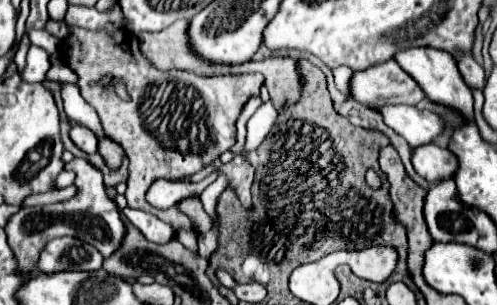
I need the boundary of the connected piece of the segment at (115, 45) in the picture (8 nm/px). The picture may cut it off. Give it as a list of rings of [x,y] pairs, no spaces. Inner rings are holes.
[[[74,26],[70,28],[70,36],[60,44],[60,60],[76,72],[82,98],[98,112],[106,138],[122,144],[130,160],[128,206],[156,214],[174,230],[180,226],[194,228],[190,218],[178,212],[176,206],[166,212],[152,208],[144,198],[146,190],[158,178],[180,180],[220,158],[236,142],[236,118],[246,100],[260,92],[260,84],[264,84],[262,74],[204,78],[186,70],[162,72],[142,54],[136,36],[126,34],[124,38],[124,30],[108,34],[106,30],[90,32]],[[104,76],[122,80],[130,98],[122,100],[116,96],[112,80],[102,84]],[[202,128],[206,128],[206,134]]]

